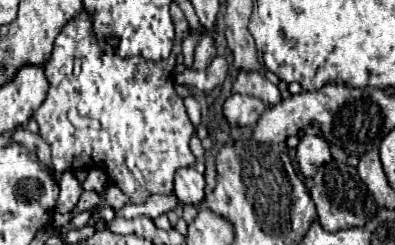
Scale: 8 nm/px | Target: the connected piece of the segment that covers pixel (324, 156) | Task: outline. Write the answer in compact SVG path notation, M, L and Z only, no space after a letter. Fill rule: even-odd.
M304 136L296 148L296 164L304 178L316 176L318 168L332 160L330 146L324 136Z

